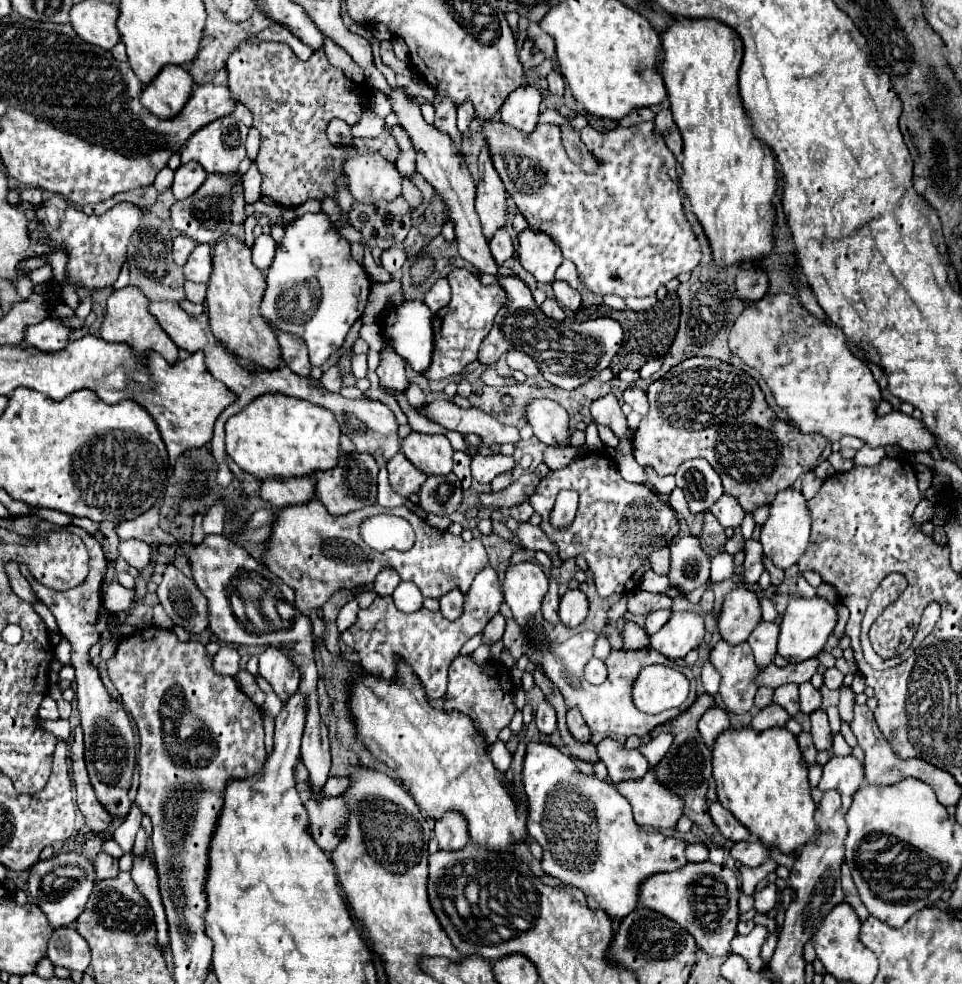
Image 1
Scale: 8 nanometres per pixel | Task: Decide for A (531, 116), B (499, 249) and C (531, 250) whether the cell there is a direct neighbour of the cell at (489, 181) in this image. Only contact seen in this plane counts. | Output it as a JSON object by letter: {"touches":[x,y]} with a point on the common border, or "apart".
{"A":"apart","B":{"touches":[495,233]},"C":"apart"}

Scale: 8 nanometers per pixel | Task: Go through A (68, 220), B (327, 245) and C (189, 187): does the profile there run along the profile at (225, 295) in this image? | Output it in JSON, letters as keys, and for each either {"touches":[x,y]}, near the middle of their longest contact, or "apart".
{"A":"apart","B":{"touches":[261,303]},"C":"apart"}

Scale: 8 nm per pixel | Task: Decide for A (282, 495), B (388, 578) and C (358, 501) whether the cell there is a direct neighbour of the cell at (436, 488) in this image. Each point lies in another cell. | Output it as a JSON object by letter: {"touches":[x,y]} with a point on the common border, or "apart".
{"A":"apart","B":"apart","C":"apart"}

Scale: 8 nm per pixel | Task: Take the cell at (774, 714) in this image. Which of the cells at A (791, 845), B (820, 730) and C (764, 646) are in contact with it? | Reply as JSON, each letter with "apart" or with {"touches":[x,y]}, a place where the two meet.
{"A":{"touches":[766,728]},"B":"apart","C":"apart"}

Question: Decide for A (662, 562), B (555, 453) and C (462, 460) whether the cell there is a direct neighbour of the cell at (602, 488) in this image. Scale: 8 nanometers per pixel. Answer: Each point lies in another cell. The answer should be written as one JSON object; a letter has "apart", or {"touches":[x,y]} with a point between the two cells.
{"A":{"touches":[653,551]},"B":{"touches":[570,462]},"C":"apart"}

